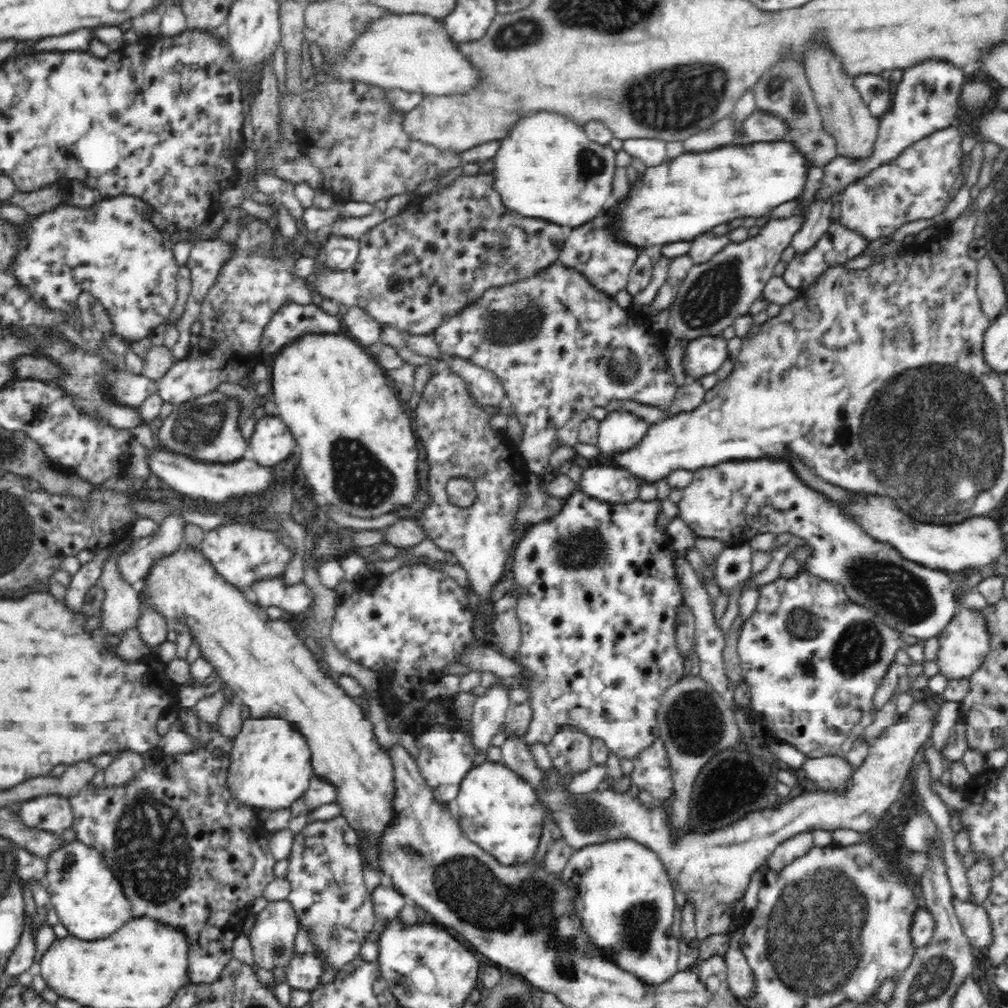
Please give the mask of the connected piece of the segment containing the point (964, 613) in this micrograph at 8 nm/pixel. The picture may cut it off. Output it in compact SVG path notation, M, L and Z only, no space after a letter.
M965 606L959 608L954 618L950 620L950 624L946 626L945 631L938 638L938 642L940 649L935 660L938 667L940 667L939 674L948 677L948 680L969 679L982 667L988 652L992 650L990 629L988 629L988 623L986 623L986 617L982 614L982 609L976 610L976 608Z

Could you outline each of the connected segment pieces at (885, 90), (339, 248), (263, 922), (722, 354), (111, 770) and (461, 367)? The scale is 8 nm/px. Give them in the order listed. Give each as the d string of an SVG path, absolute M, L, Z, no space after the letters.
M862 74L853 79L853 85L872 115L881 118L888 112L893 99L892 82L878 74Z
M329 235L323 244L320 259L331 269L346 270L356 262L358 253L358 240Z
M288 900L269 901L268 905L258 913L256 923L250 930L250 942L254 951L254 966L268 971L274 968L286 968L289 960L296 955L294 938L300 931L298 919Z
M722 334L701 336L691 339L684 353L684 374L700 380L705 375L715 373L724 364L728 358L728 340Z
M117 750L109 753L111 763L105 768L106 785L121 785L128 782L145 764L140 753Z
M452 358L448 366L469 384L472 395L480 405L502 408L507 393L498 381L498 377L494 377L489 370L468 364L462 358Z

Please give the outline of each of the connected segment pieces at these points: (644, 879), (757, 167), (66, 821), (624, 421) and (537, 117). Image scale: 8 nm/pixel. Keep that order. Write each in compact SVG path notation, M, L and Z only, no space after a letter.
M632 837L587 844L574 850L568 864L558 876L564 881L566 889L574 891L574 898L570 900L570 914L580 922L584 934L588 936L588 946L592 948L590 952L613 962L619 970L633 974L646 987L662 986L673 978L678 972L680 954L680 942L670 932L676 908L675 887L654 849Z
M786 140L733 143L708 152L686 151L662 164L647 167L638 182L631 184L628 196L608 210L608 214L612 216L610 226L620 244L628 244L638 251L682 240L690 242L720 224L726 224L735 218L769 215L775 206L799 198L807 182L809 168L803 156Z
M57 794L22 802L18 814L26 825L57 834L71 828L73 817L67 797Z
M616 411L599 422L597 444L600 456L614 459L626 455L646 436L649 425L633 413Z
M534 112L517 118L500 138L494 153L493 189L499 195L506 210L523 218L544 218L560 226L582 226L598 216L604 202L612 192L612 180L616 169L616 151L608 145L592 142L579 124L556 112Z

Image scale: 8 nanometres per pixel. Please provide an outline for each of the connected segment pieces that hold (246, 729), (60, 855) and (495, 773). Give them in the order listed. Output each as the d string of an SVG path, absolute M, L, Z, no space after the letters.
M282 717L248 718L242 722L241 730L234 738L234 754L230 756L228 768L228 787L234 791L236 799L254 809L290 807L292 801L302 797L308 790L310 779L314 776L311 760L310 745L292 721Z
M80 841L66 842L50 853L46 862L47 874L43 882L58 919L69 935L85 941L100 940L114 934L134 918L130 900L120 882L108 870L100 851Z
M487 760L472 767L459 784L453 806L468 838L490 852L503 866L522 866L524 862L528 863L546 836L543 804L536 790L501 761Z

